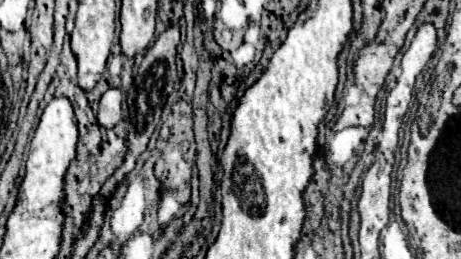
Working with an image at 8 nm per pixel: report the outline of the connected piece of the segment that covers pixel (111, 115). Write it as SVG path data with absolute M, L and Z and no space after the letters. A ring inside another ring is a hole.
M118 89L106 91L100 99L98 109L98 123L106 129L114 127L122 119L122 93Z

